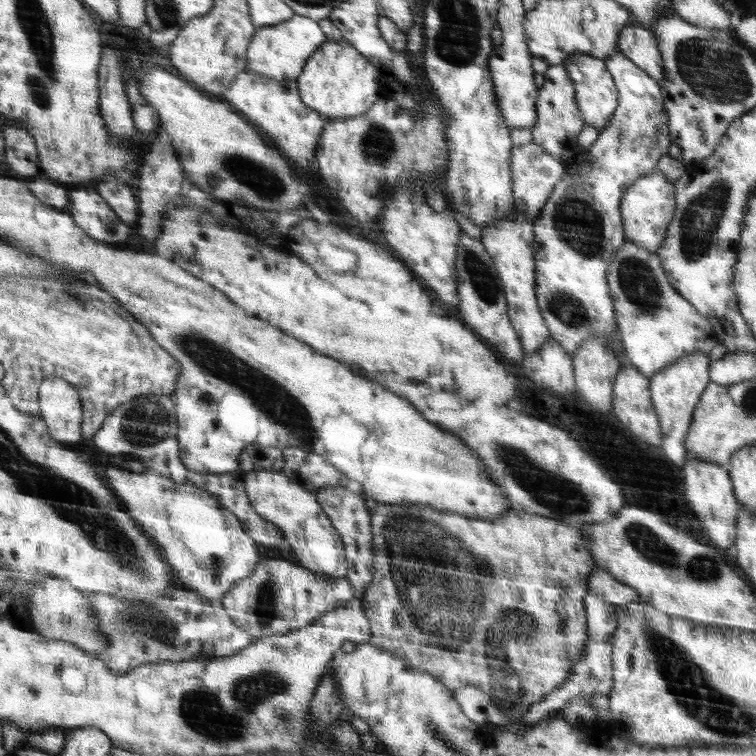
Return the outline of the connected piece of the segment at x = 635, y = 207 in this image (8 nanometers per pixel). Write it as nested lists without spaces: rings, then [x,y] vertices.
[[[650,171],[643,178],[632,183],[630,190],[623,196],[622,215],[623,228],[626,232],[626,241],[637,244],[642,248],[658,251],[667,231],[670,230],[671,222],[675,218],[675,210],[678,206],[675,196],[675,183],[669,181],[663,172]]]

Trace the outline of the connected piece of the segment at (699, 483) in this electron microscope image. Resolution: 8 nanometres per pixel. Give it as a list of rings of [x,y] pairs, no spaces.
[[[687,457],[684,463],[685,497],[688,505],[702,526],[702,536],[708,544],[719,550],[733,550],[737,534],[740,504],[734,497],[729,469],[714,461]]]

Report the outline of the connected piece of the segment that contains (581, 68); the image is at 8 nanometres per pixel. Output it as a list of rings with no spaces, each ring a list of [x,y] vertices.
[[[588,53],[572,55],[562,65],[567,69],[575,86],[575,99],[582,110],[583,119],[588,125],[594,125],[598,131],[608,126],[618,104],[617,88],[612,75],[606,68],[606,60],[598,59]]]

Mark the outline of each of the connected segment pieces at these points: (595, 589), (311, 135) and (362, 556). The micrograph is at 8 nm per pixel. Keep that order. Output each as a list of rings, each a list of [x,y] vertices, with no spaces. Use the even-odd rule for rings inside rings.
[[[598,568],[590,576],[590,594],[614,604],[644,601],[636,589],[618,581],[614,575]]]
[[[246,66],[236,78],[236,84],[231,84],[228,92],[224,92],[224,100],[232,107],[247,116],[252,125],[268,137],[270,144],[278,148],[292,160],[292,166],[306,166],[315,158],[315,150],[323,134],[326,122],[308,105],[299,92],[296,80],[275,81],[250,71]]]
[[[334,486],[333,488],[320,488],[313,493],[316,500],[323,507],[323,511],[331,519],[331,523],[340,531],[340,536],[347,545],[347,564],[350,573],[346,576],[355,588],[356,598],[361,598],[367,590],[368,584],[375,578],[375,545],[374,526],[371,524],[371,512],[368,511],[367,501],[361,493]]]

